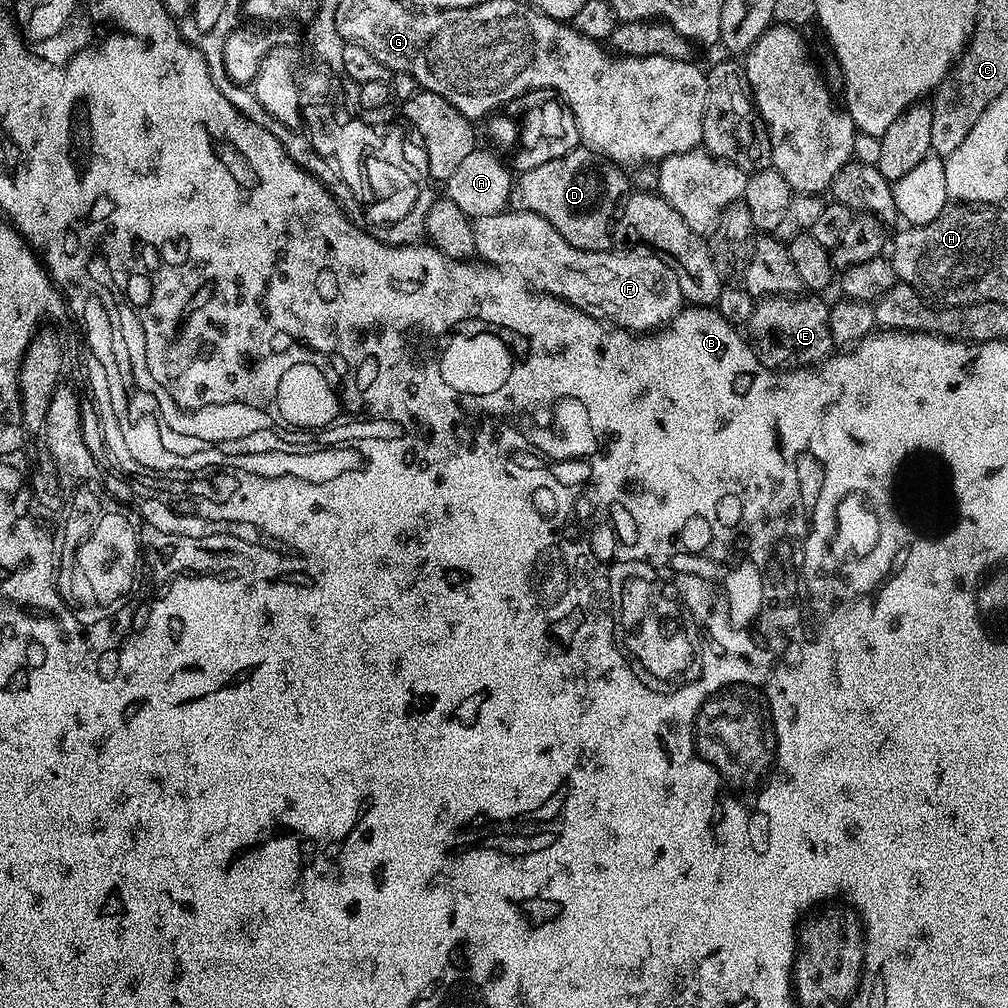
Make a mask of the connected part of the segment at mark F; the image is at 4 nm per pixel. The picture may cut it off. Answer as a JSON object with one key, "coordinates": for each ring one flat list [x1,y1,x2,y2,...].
{"coordinates":[[505,210,495,212,492,216,478,216,472,220,472,230,476,256,481,261,495,264,509,273,517,272,529,289,547,292,548,295,565,300,578,310,590,314,596,320,603,320,633,334,648,334,665,327,685,303,674,270,670,270,670,266,666,266,666,262,662,262,657,256,639,256,636,253,639,251,636,250,591,252,578,246,570,246,570,242,566,242,566,238,562,238,562,234,558,234,558,230,538,214]]}

